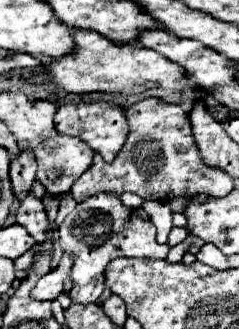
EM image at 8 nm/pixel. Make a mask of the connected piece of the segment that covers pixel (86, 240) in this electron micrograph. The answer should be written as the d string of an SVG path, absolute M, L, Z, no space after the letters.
M98 192L92 198L84 200L74 208L70 216L58 228L58 242L62 250L70 250L74 254L74 270L72 270L72 290L70 298L76 304L96 302L102 292L102 270L110 260L118 256L130 258L166 258L168 244L156 242L156 228L152 222L140 220L134 210L126 208L116 194Z

